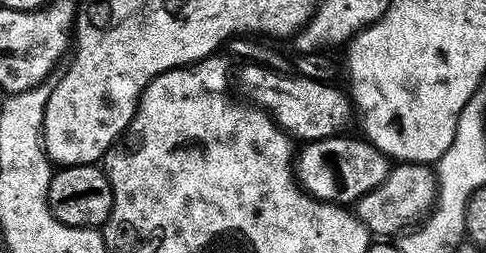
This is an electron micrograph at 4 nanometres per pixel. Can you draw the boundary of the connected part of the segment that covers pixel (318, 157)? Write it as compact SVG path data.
M337 135L322 141L309 142L296 159L296 177L307 194L324 201L343 201L357 204L364 196L384 183L392 167L367 140L348 139Z

